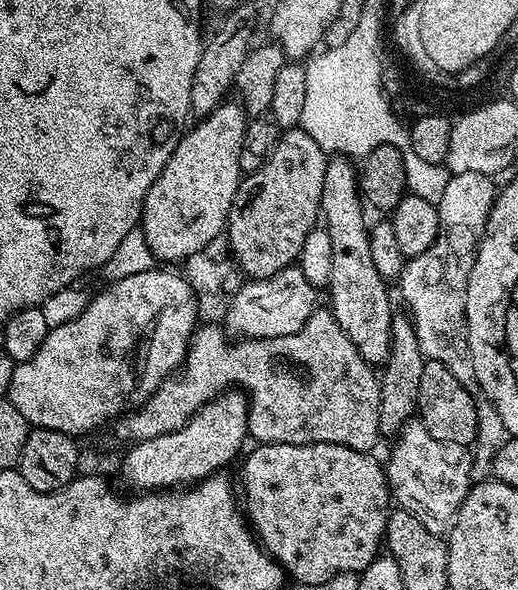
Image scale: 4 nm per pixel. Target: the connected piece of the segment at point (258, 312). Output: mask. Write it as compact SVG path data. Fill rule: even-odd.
M297 265L286 267L273 277L250 280L244 284L232 297L223 320L224 330L232 338L268 339L288 336L299 332L316 310L316 288L305 279Z

